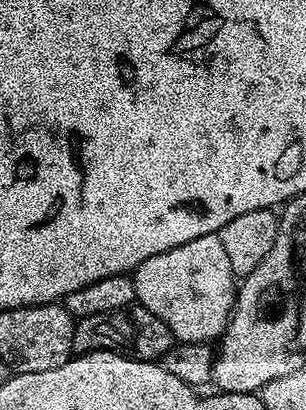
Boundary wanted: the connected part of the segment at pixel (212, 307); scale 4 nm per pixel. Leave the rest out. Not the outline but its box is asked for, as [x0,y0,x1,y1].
[133,233,238,343]

